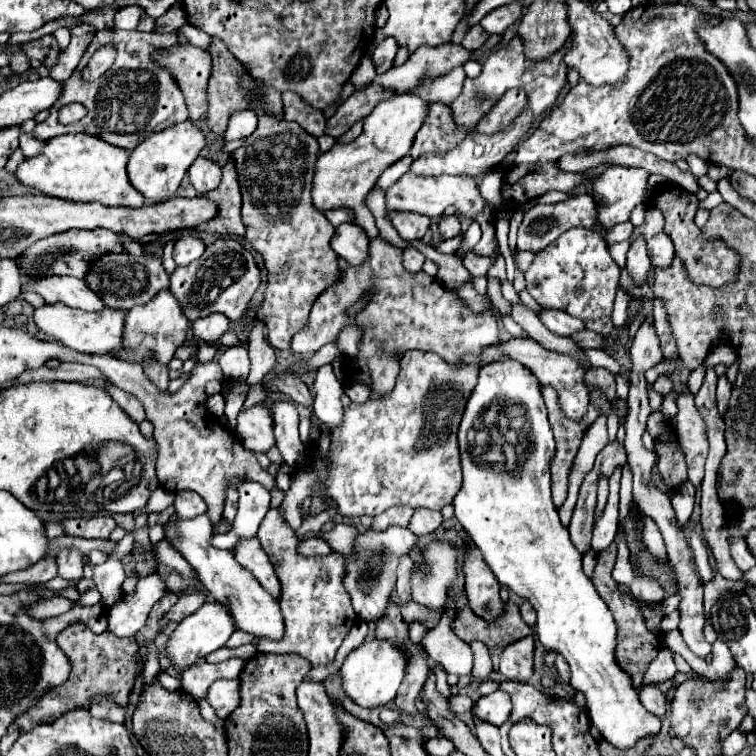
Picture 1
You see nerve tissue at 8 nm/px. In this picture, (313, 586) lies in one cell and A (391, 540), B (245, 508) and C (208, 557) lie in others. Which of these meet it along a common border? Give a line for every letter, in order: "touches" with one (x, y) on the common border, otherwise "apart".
A: touches (346, 590)
B: touches (260, 522)
C: touches (284, 625)

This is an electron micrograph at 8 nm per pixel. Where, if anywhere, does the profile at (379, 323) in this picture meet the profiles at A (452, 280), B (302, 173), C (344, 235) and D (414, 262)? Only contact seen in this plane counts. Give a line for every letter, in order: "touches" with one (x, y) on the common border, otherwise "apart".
A: touches (444, 285)
B: touches (312, 306)
C: touches (366, 260)
D: touches (405, 267)

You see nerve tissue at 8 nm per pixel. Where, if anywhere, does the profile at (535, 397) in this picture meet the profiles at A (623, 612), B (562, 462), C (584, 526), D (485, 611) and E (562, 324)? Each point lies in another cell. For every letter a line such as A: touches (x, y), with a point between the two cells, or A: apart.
A: touches (615, 634)
B: touches (555, 445)
C: touches (572, 542)
D: touches (484, 560)
E: apart

